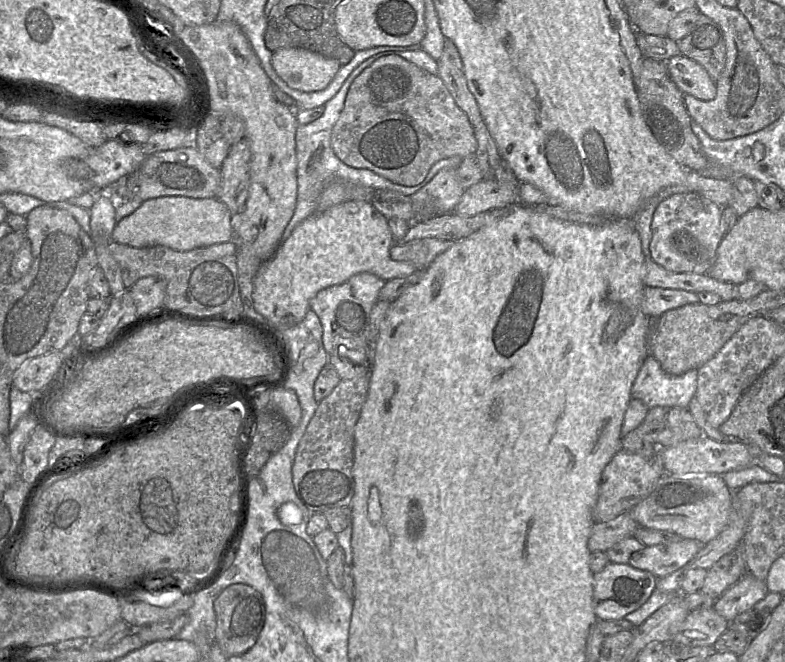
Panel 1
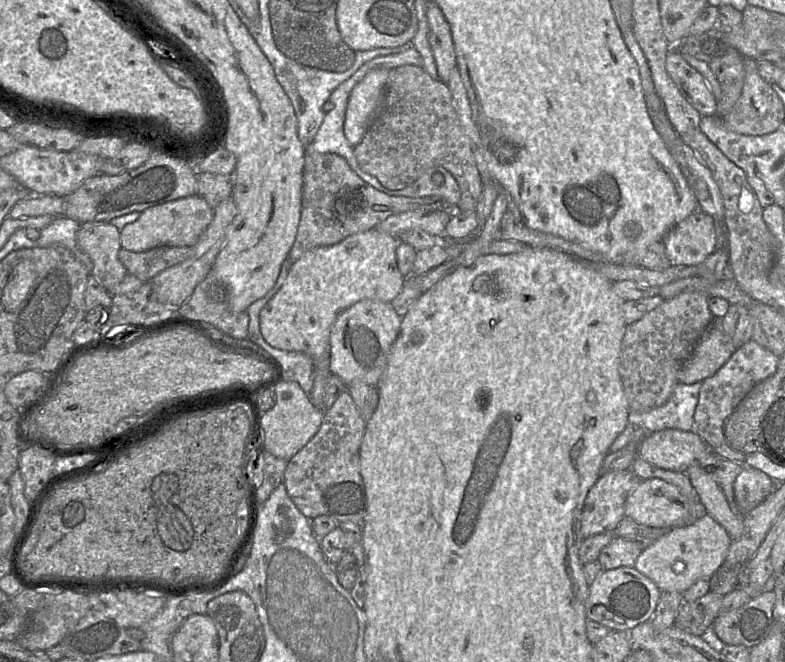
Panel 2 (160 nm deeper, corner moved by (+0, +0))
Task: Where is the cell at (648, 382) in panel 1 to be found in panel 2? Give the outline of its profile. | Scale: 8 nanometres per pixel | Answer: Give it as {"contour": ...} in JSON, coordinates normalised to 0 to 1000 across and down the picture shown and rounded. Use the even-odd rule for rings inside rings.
{"contour":[[[887,577],[884,580],[864,579],[855,600],[846,612],[819,622],[803,619],[801,637],[808,639],[810,644],[817,644],[824,654],[850,648],[882,651],[884,647],[884,625],[890,606],[893,585],[894,577]]]}

